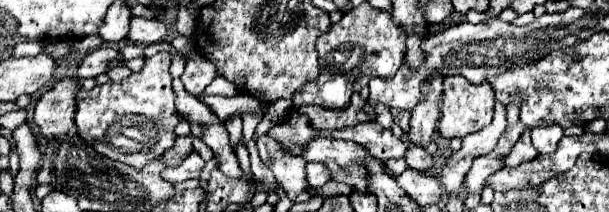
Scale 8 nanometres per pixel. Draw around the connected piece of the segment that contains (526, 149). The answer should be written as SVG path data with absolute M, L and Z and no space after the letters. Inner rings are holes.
M526 128L524 134L520 136L520 140L512 146L512 152L508 156L504 156L504 164L506 166L520 166L524 164L526 160L534 160L538 156L536 148L532 146L532 140L530 140L530 130Z

